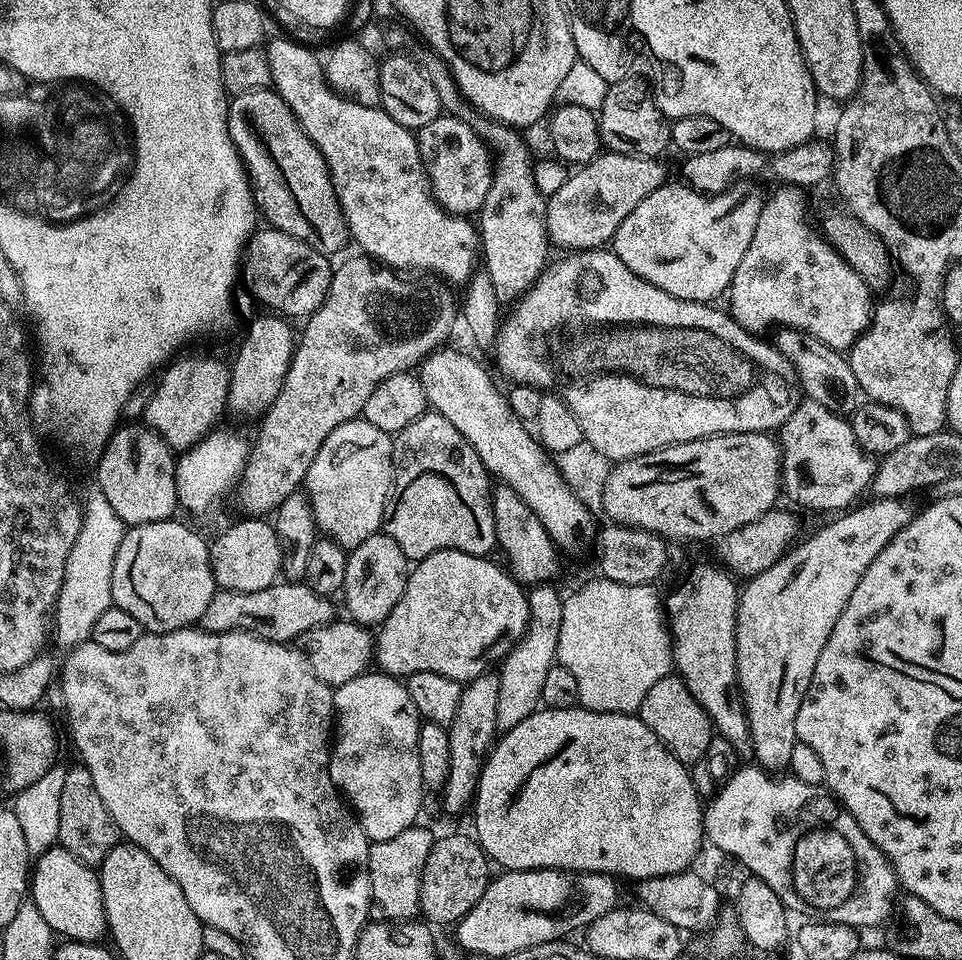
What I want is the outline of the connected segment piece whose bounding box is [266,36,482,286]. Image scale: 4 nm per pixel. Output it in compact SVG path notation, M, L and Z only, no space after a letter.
M276 36L272 41L269 39L266 44L268 53L268 61L270 62L270 74L272 75L271 87L286 102L286 106L290 106L290 110L294 114L294 118L300 123L300 129L306 131L310 128L314 132L314 128L322 128L322 132L326 132L326 136L330 138L332 148L332 157L328 165L328 173L332 179L332 184L336 188L336 200L340 203L340 209L344 214L344 221L348 223L348 230L353 241L357 240L361 244L363 251L367 253L371 259L393 269L404 270L400 268L417 268L420 272L437 272L440 276L445 276L452 284L467 285L478 268L478 253L481 251L480 234L477 225L473 223L469 217L456 216L452 212L445 211L443 205L436 200L435 193L432 192L432 183L428 178L428 171L424 168L424 159L420 156L420 147L416 144L416 138L413 129L402 126L398 122L394 122L394 118L390 118L390 114L386 114L383 108L377 106L362 106L353 100L347 100L344 96L338 95L328 87L328 81L324 78L324 66L321 57L316 57L310 49L304 44L295 44L292 40L287 40L284 36Z

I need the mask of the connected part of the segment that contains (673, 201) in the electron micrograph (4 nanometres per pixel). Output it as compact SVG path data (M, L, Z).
M665 183L664 187L654 190L654 194L642 198L642 202L626 214L622 226L618 226L610 248L632 273L658 286L658 290L666 290L666 294L679 300L712 302L715 296L723 292L725 295L731 289L734 274L750 246L750 238L754 238L754 226L758 226L765 197L756 192L740 192L744 190L736 186L727 192L705 194L680 184Z

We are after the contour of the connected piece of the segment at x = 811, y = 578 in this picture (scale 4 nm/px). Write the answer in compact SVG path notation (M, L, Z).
M881 496L869 499L869 504L864 504L865 502L857 503L851 510L832 518L837 518L837 520L832 520L829 524L822 525L813 536L802 541L797 548L794 548L795 546L789 547L783 555L777 557L769 568L759 572L757 576L751 577L745 583L748 585L743 585L740 588L740 602L738 614L736 615L736 678L744 701L744 708L748 711L748 725L752 735L752 752L754 757L756 756L757 760L755 761L759 765L769 770L784 770L788 768L790 753L794 751L794 746L798 742L796 739L798 710L802 706L802 698L814 678L814 666L818 666L818 654L822 654L822 646L826 646L826 642L834 630L834 622L838 622L838 618L842 618L842 610L846 606L846 602L850 602L850 594L854 594L854 586L858 586L858 582L862 582L862 574L866 574L870 562L874 562L874 558L878 558L878 554L882 554L884 547L912 521L914 507L912 508L909 500L911 499L903 496Z

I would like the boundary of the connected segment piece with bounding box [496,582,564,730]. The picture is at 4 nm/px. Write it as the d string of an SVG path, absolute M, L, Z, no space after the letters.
M539 582L527 589L528 628L519 642L498 665L498 722L497 729L507 730L518 726L532 712L541 707L542 686L546 674L557 663L558 634L562 630L564 596L552 582Z

